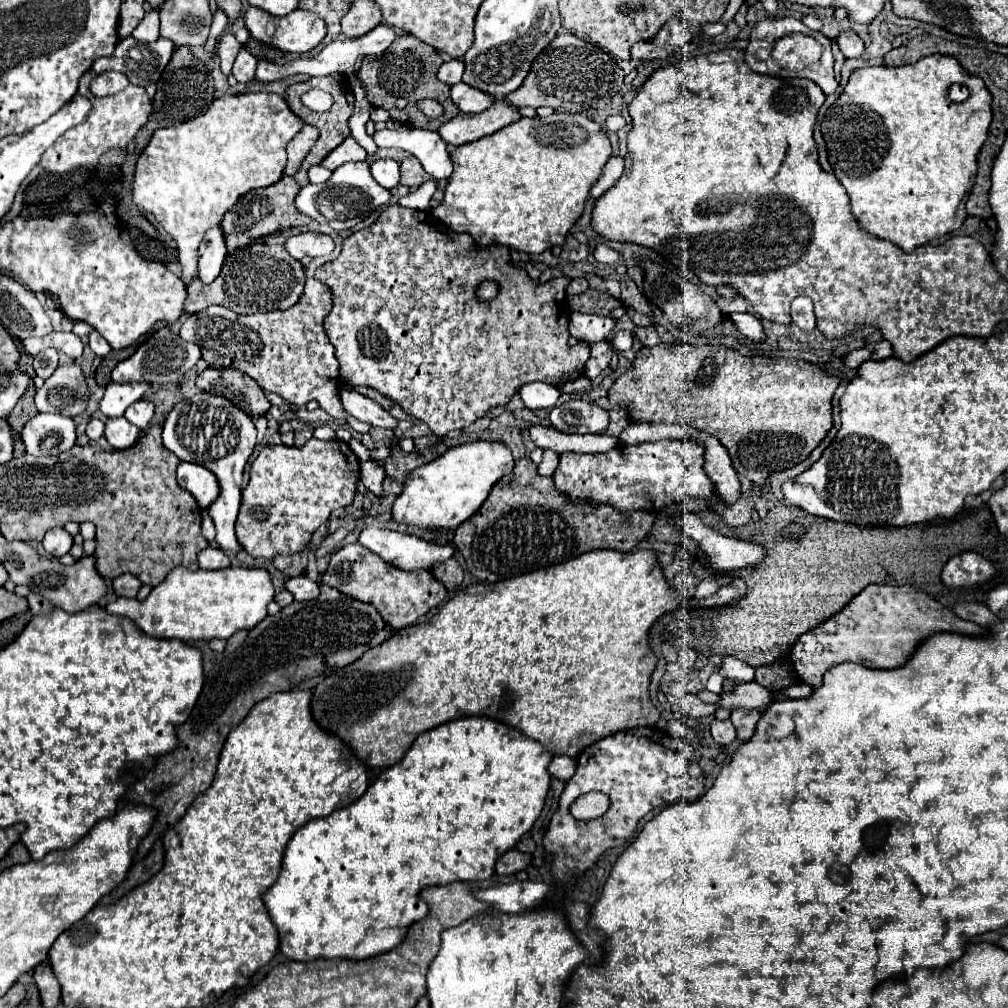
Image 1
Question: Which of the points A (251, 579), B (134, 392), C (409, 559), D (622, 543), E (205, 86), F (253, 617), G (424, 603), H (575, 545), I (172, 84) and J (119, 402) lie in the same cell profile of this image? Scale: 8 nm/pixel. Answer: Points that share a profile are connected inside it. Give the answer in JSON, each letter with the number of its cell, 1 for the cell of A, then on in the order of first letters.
{"A":1,"B":2,"C":3,"D":4,"E":5,"F":1,"G":6,"H":4,"I":5,"J":2}

